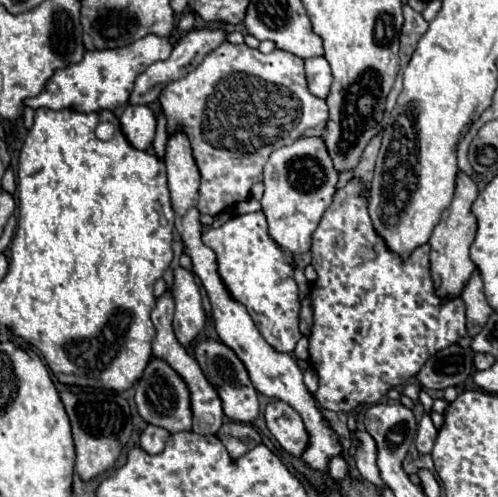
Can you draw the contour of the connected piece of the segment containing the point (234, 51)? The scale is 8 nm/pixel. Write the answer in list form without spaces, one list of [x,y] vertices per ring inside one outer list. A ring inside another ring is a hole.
[[[227,41],[211,51],[195,71],[183,79],[171,81],[161,91],[159,103],[171,127],[177,123],[185,127],[185,133],[193,147],[193,157],[201,171],[197,209],[199,213],[207,215],[219,215],[223,209],[245,201],[253,183],[263,181],[263,167],[275,149],[289,145],[299,137],[323,137],[329,121],[327,103],[311,95],[307,89],[301,57],[279,49],[265,55],[259,49],[251,49],[247,45],[231,45]]]

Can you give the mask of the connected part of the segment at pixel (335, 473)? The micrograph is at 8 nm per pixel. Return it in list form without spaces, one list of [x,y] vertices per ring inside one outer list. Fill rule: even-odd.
[[[339,453],[339,455],[335,455],[335,457],[329,459],[329,463],[327,463],[327,475],[333,481],[343,481],[343,479],[349,477],[349,465],[347,465],[343,453]]]

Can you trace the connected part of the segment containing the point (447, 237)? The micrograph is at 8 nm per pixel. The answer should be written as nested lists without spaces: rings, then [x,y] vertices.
[[[459,171],[453,201],[443,211],[439,223],[435,225],[435,229],[431,233],[431,239],[429,239],[429,245],[431,245],[431,277],[435,281],[437,295],[441,295],[441,297],[459,295],[461,289],[465,287],[469,275],[475,269],[475,263],[469,257],[469,247],[471,247],[475,233],[477,233],[477,219],[471,213],[471,205],[473,205],[473,199],[477,199],[477,193],[479,193],[477,183],[469,175]]]

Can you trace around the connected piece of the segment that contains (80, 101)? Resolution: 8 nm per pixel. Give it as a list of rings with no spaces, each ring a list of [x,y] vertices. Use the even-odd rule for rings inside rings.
[[[147,35],[145,39],[139,39],[131,45],[119,47],[119,49],[103,49],[103,51],[87,51],[79,63],[73,63],[69,67],[57,69],[53,77],[47,81],[45,89],[31,99],[25,99],[25,107],[39,109],[65,109],[73,107],[81,113],[93,113],[101,109],[115,111],[117,107],[125,107],[133,89],[135,79],[153,63],[165,61],[171,53],[173,45],[167,39],[161,39],[157,35]]]

